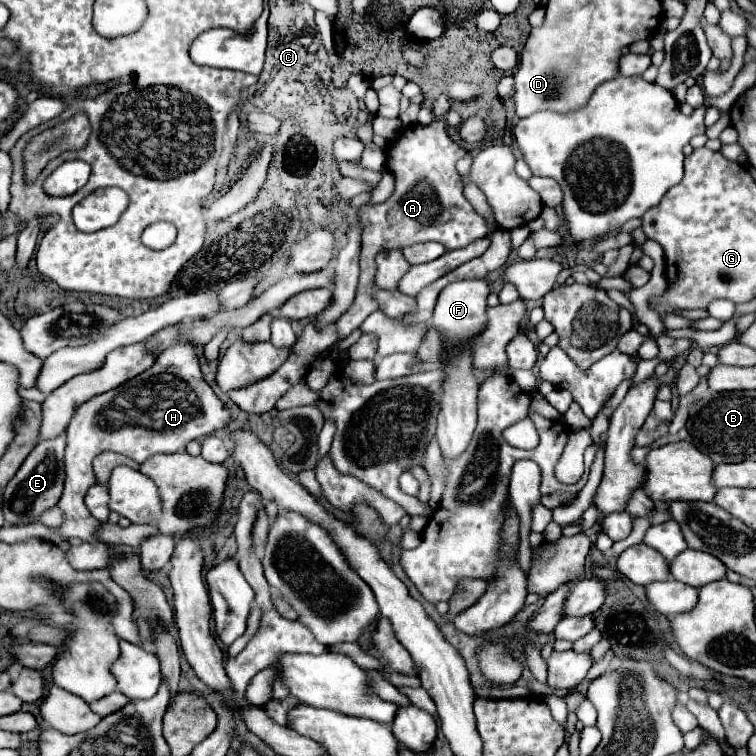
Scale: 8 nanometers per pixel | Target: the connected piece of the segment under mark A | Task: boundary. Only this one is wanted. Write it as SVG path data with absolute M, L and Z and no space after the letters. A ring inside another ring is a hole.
M433 120L431 124L415 124L407 126L389 140L387 144L387 162L385 168L391 172L395 180L393 194L377 206L363 206L359 210L361 222L361 278L359 278L359 292L353 306L337 320L337 342L319 354L313 362L311 370L307 372L305 380L315 392L321 390L327 380L339 368L339 342L345 340L355 328L363 324L363 320L377 310L375 290L373 290L373 276L375 276L375 254L379 250L391 248L407 248L417 242L439 242L447 250L463 248L473 240L487 236L485 220L473 210L473 206L463 196L463 182L455 168L457 160L465 156L465 150L459 148L445 132L443 120ZM435 190L435 202L433 202Z

